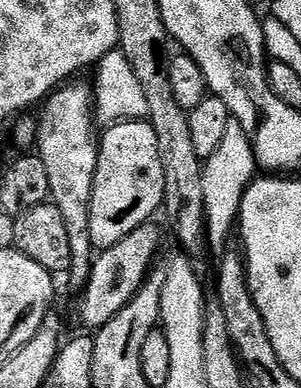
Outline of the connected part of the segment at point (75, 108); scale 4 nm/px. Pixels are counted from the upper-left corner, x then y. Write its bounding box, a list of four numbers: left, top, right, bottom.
[36,80,100,292]

